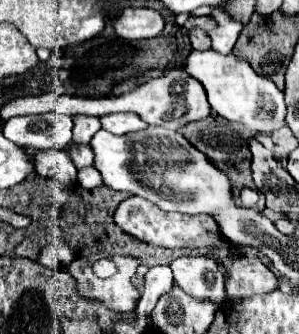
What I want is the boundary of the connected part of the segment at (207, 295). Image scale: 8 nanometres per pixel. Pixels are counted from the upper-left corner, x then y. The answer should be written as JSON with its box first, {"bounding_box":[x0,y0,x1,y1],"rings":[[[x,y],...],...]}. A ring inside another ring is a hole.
{"bounding_box":[172,257,226,305],"rings":[[[180,257],[172,265],[174,281],[194,299],[206,299],[216,305],[226,301],[224,273],[210,257]]]}

